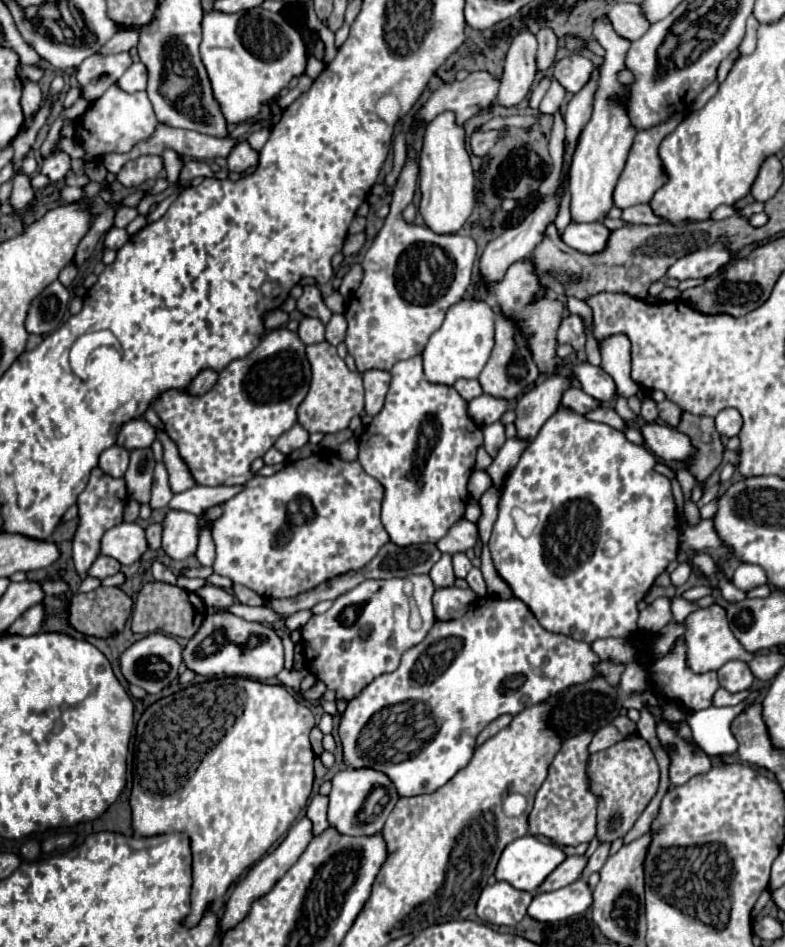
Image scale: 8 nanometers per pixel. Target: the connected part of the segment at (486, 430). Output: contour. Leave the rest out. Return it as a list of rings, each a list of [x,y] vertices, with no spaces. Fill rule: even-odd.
[[[497,420],[489,426],[483,426],[483,434],[485,434],[485,450],[491,456],[497,456],[497,452],[501,450],[501,446],[505,444],[505,426]]]

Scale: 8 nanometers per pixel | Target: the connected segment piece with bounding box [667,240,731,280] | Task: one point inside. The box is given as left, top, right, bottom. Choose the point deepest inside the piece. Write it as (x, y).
(701, 264)

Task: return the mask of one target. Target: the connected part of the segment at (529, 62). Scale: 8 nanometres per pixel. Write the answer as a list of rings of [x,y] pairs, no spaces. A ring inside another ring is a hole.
[[[533,34],[515,36],[515,42],[507,52],[499,94],[491,106],[513,108],[525,100],[537,72],[535,52],[537,52],[537,40]]]

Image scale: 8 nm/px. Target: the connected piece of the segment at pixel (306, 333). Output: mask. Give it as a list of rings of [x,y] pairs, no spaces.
[[[305,316],[301,322],[299,322],[299,338],[305,342],[305,344],[315,344],[315,342],[321,342],[323,340],[323,322],[319,318],[311,318],[311,316]]]

